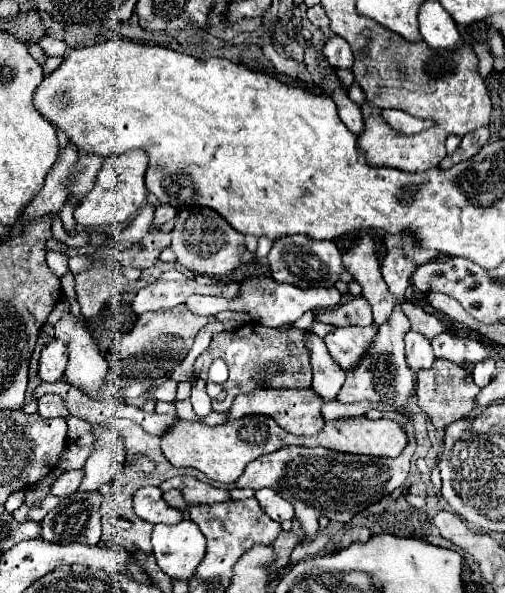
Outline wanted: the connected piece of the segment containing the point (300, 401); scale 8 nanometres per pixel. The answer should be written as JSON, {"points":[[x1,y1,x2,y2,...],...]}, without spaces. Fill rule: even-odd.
{"points":[[255,389,247,395,235,397,229,409,229,421,245,415,267,415,273,417,285,431,293,435,315,435,325,427,325,417,321,413,323,401,313,393,313,389]]}

